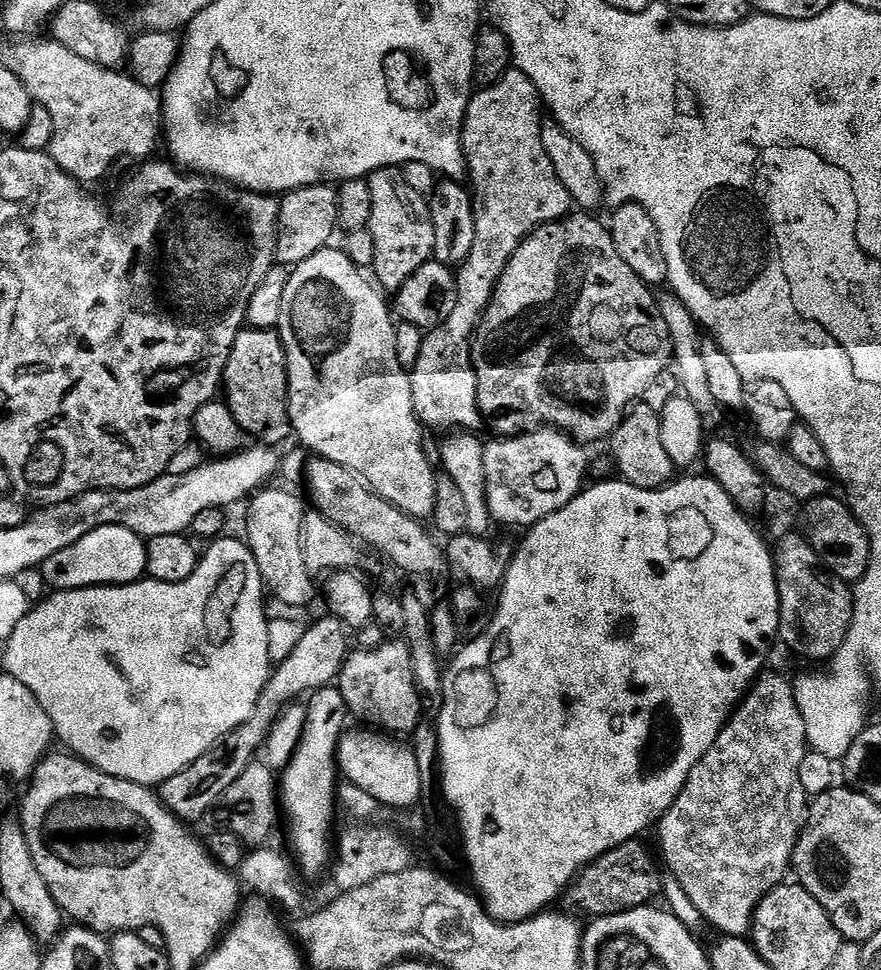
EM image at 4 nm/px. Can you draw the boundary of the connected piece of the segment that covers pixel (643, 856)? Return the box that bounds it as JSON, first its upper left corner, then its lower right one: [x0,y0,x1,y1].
[566,839,662,918]

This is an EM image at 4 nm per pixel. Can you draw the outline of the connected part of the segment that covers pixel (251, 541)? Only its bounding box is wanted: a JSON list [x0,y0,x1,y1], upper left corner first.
[244,487,318,609]

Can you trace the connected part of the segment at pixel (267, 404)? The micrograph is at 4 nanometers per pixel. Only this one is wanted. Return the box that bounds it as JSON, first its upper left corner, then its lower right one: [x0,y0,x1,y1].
[222,327,293,446]

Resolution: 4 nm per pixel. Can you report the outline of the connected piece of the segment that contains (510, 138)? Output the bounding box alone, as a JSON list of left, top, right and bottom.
[410,70,574,430]

